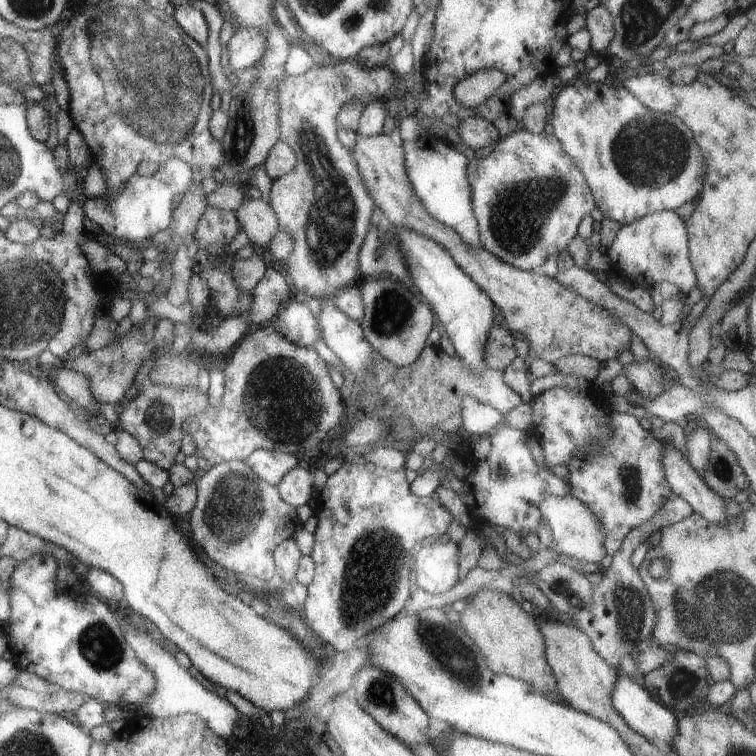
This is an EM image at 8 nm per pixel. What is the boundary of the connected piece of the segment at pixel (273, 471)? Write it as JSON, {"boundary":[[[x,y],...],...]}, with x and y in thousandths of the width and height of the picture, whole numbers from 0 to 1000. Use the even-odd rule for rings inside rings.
{"boundary":[[[336,593],[321,611],[341,634],[364,643],[378,624],[402,612],[403,607],[365,594]]]}

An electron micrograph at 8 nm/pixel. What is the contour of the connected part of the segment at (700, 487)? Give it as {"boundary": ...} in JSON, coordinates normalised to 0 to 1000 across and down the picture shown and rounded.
{"boundary":[[[878,585],[873,610],[878,631],[892,656],[913,667],[917,677],[946,693],[960,692],[966,684],[956,676],[956,660],[925,634],[901,599]]]}

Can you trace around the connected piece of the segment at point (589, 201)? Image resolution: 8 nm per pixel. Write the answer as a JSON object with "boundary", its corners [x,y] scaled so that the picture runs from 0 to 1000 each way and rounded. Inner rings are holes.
{"boundary":[[[685,168],[653,190],[642,209],[626,208],[616,220],[623,247],[623,278],[630,291],[638,328],[673,352],[708,358],[726,340],[747,331],[762,311],[766,292],[786,275],[786,262],[769,226],[750,206],[729,175],[701,176]]]}

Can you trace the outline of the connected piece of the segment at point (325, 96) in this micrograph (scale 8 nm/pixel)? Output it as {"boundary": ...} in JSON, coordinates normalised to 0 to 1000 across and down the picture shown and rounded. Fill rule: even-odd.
{"boundary":[[[468,77],[411,89],[396,101],[374,101],[374,106],[368,108],[368,185],[388,197],[392,216],[381,229],[358,239],[353,257],[368,302],[388,316],[388,331],[377,344],[386,386],[399,386],[406,394],[414,392],[422,401],[442,402],[443,385],[471,374],[471,365],[475,365],[474,333],[496,272],[476,237],[464,202],[446,185],[442,159],[452,138],[463,136],[464,131],[478,134],[481,140],[504,134],[509,120],[519,112],[529,112],[529,108],[525,95],[515,94],[508,86],[484,89],[470,82]]]}

